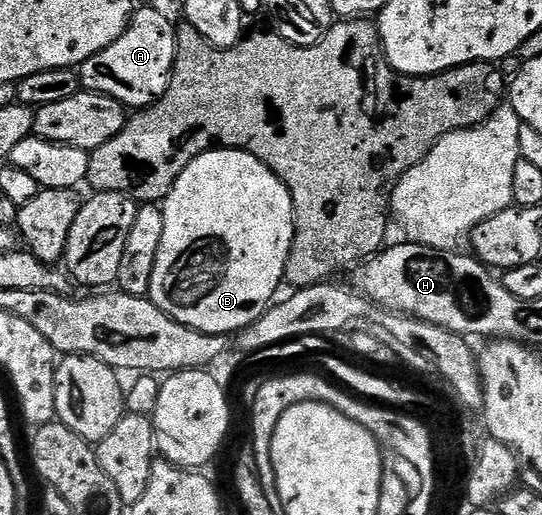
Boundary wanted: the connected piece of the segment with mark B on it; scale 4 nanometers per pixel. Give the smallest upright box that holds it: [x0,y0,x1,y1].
[149,148,293,336]

